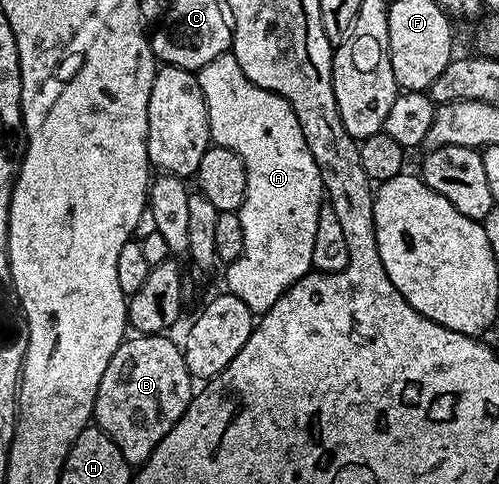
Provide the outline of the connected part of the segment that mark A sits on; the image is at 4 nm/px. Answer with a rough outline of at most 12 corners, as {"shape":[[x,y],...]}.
{"shape":[[228,51],[198,70],[247,176],[226,292],[262,315],[313,269],[321,171]]}

